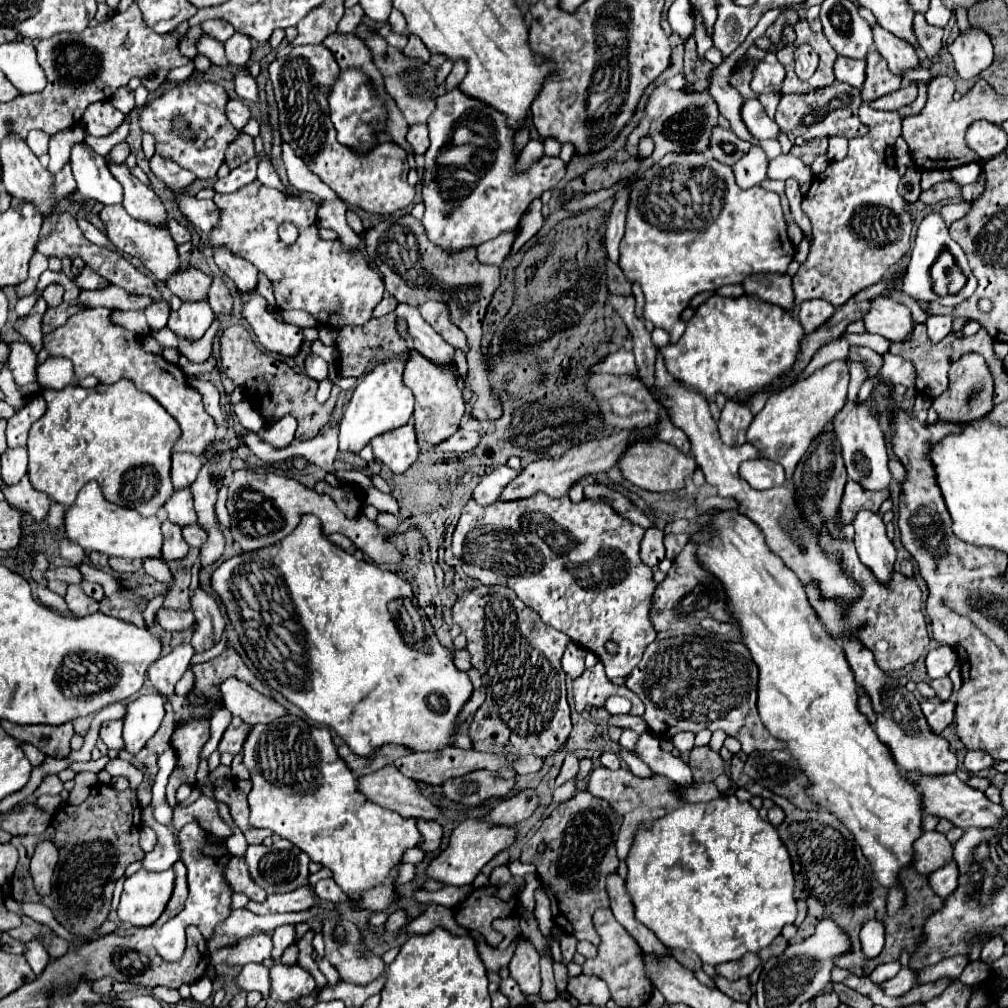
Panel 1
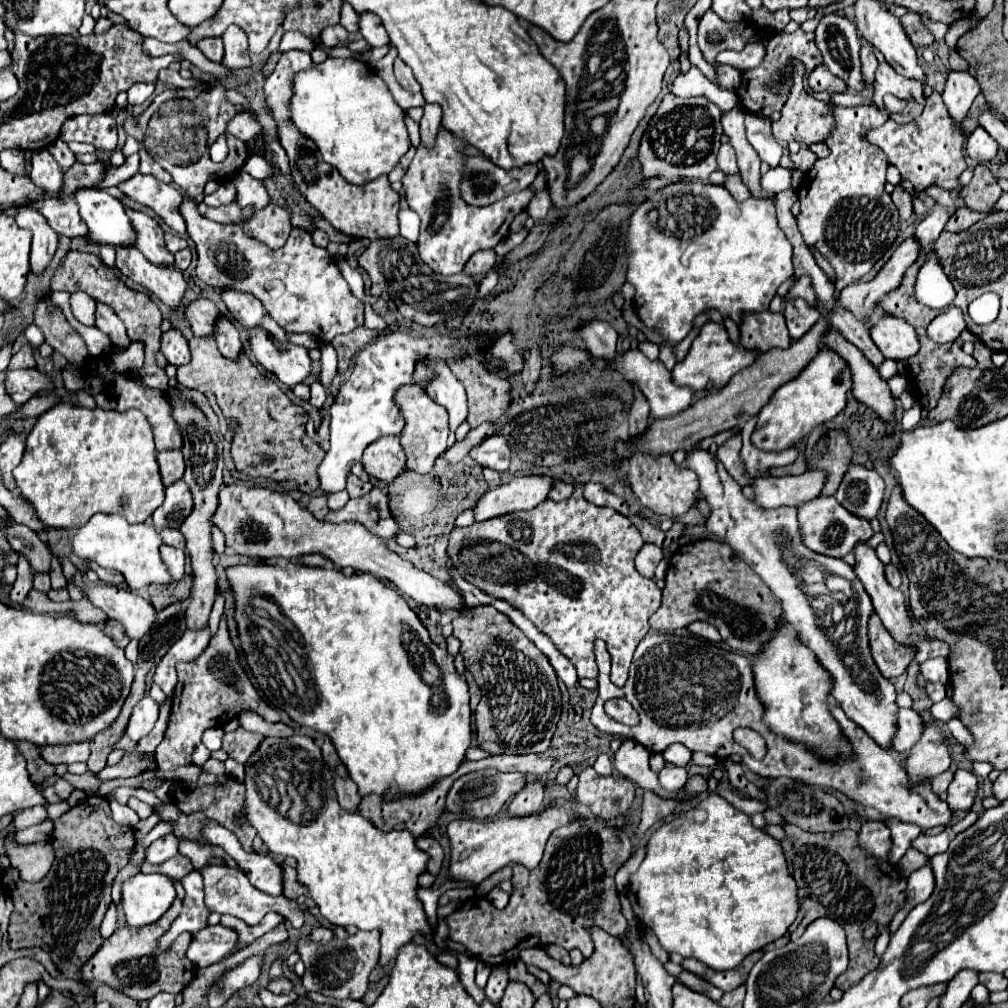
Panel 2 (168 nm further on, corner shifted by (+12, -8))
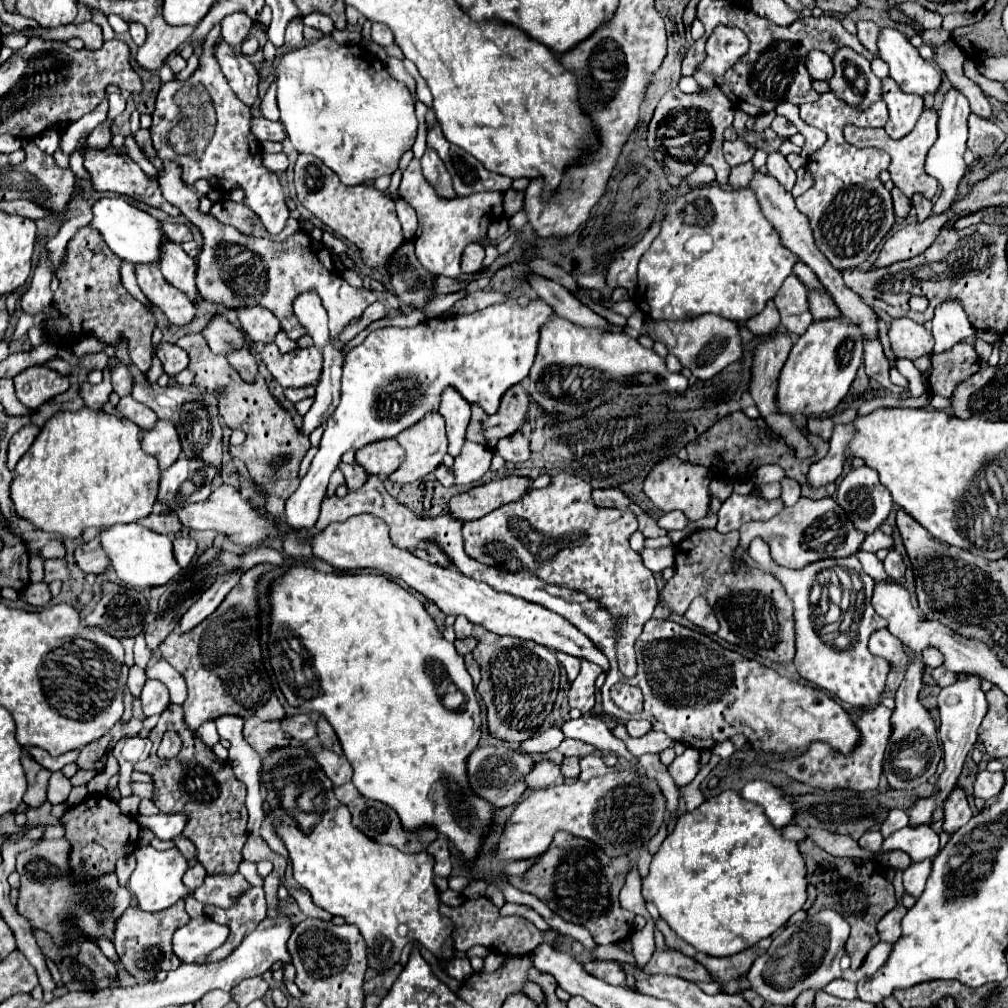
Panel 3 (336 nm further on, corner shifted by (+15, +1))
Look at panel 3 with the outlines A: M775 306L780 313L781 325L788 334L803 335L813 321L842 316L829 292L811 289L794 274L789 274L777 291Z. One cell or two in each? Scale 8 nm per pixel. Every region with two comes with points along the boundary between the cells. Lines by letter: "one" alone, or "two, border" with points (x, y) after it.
A: two, border (808, 290), (808, 309), (814, 319)

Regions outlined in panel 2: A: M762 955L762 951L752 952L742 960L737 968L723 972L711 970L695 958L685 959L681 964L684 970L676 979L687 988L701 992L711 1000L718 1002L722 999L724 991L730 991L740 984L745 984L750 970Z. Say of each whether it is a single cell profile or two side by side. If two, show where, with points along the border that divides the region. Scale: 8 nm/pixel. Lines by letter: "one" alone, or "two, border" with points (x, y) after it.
A: two, border (684, 970), (687, 969), (703, 977), (723, 991)

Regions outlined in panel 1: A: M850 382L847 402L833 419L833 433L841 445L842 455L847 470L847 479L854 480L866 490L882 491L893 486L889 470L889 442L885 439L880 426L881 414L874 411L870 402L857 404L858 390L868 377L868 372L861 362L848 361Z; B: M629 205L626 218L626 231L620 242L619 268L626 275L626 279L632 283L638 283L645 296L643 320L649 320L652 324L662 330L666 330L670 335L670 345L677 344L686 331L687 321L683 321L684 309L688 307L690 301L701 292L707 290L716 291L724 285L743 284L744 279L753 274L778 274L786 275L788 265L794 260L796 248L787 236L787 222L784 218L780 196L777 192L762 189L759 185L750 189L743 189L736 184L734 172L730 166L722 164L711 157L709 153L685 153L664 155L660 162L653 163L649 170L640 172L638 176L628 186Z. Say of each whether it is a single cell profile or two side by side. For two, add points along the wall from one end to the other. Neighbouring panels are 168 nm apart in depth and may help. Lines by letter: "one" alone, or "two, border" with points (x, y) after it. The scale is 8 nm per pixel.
A: one
B: one

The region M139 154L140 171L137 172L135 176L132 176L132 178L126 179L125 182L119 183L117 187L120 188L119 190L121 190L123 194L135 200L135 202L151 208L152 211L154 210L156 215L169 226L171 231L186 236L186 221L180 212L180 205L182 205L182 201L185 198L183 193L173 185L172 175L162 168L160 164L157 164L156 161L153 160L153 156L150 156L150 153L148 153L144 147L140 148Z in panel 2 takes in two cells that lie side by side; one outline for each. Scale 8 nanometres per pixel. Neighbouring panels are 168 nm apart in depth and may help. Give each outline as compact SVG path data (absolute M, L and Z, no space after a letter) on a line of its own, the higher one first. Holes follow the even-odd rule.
M141 147L139 150L140 156L140 172L144 175L154 176L156 180L160 180L160 182L165 182L165 184L173 183L172 175L162 168L160 164L157 164L156 161L153 160L153 156L150 156L150 153L144 147Z
M139 171L117 187L135 202L154 210L171 231L187 235L186 221L180 212L180 205L185 197L173 183L165 184L154 176L141 174Z

